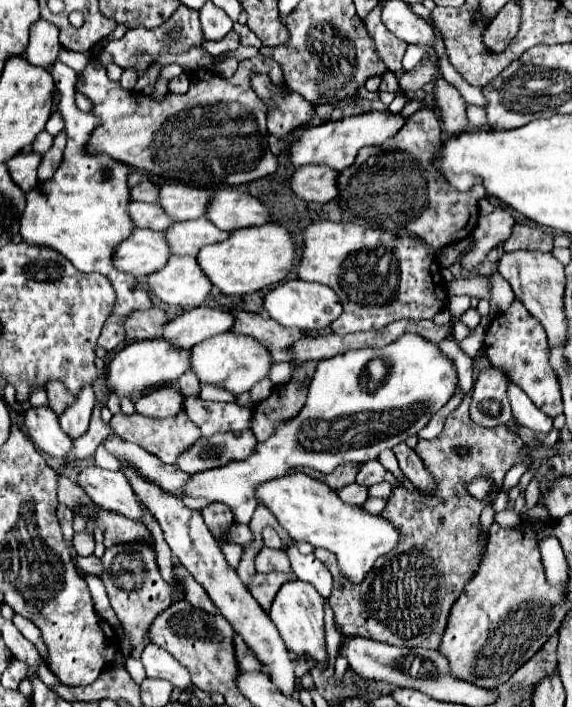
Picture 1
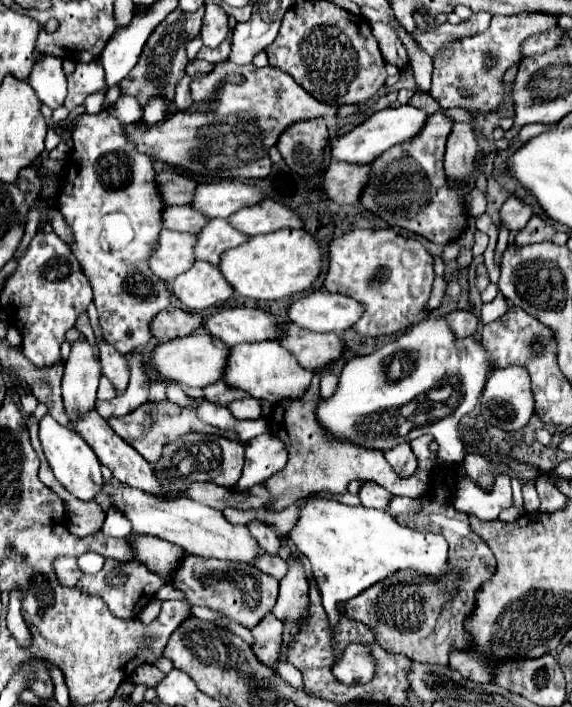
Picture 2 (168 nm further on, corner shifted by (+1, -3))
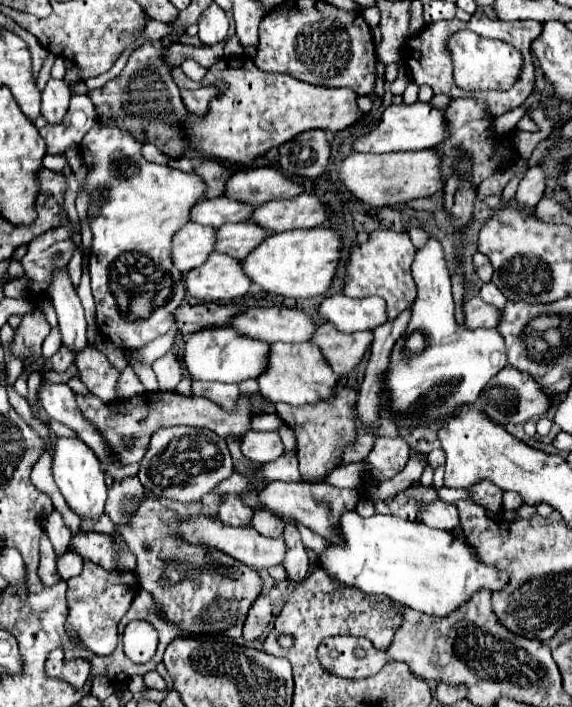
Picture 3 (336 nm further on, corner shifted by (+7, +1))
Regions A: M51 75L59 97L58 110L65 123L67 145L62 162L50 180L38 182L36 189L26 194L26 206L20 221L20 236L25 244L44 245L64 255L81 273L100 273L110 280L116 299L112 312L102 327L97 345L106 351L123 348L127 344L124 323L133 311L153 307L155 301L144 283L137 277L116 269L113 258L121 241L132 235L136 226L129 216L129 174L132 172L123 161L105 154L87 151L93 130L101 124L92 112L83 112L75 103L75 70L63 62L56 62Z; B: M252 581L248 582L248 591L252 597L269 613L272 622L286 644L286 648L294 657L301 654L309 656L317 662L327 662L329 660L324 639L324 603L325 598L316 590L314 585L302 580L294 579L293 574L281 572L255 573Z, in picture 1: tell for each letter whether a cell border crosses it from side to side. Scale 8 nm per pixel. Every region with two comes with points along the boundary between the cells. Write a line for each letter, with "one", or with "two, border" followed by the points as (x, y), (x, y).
A: one
B: two, border (293, 579), (289, 579), (277, 591), (268, 609), (269, 612)

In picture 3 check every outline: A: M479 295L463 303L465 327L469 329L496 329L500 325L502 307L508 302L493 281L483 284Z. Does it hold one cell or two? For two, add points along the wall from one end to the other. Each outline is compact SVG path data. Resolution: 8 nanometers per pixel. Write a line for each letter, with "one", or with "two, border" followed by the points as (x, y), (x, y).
A: two, border (479, 294), (484, 301), (492, 303), (501, 309)

